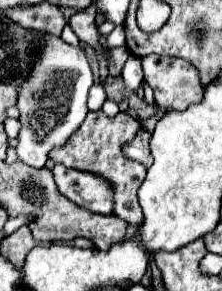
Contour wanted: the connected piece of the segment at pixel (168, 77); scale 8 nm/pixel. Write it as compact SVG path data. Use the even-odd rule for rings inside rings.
M147 55L141 59L145 83L153 89L155 102L163 109L184 111L191 103L199 103L203 99L203 87L199 83L197 69L183 59L177 57L161 57L161 55Z

